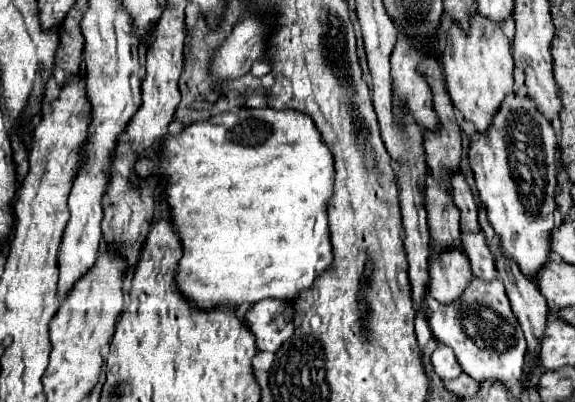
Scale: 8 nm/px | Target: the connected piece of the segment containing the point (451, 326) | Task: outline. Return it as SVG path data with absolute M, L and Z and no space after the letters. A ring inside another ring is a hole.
M473 276L465 292L451 304L441 304L437 310L427 308L427 322L437 342L441 342L431 354L433 370L441 380L451 380L465 372L477 382L489 378L515 382L523 374L527 342L523 340L523 330L519 328L519 322L511 312L511 304L499 278L485 282ZM451 348L455 354L451 352Z

